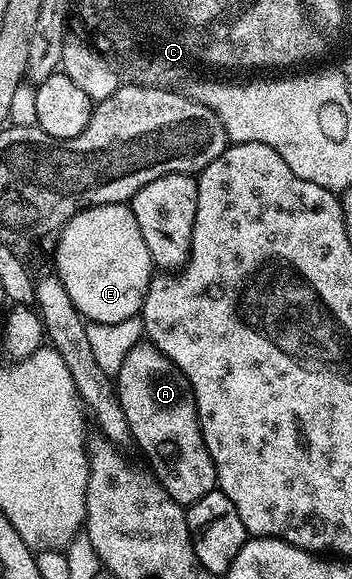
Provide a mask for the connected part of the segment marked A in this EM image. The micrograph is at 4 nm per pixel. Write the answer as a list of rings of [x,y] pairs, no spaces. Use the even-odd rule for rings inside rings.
[[[139,342],[131,349],[129,356],[125,356],[125,364],[121,364],[117,375],[117,391],[134,445],[139,445],[140,452],[147,457],[146,465],[161,484],[161,488],[165,488],[165,492],[173,496],[173,500],[186,508],[201,500],[201,496],[216,489],[215,465],[213,456],[209,456],[209,448],[205,448],[205,440],[201,436],[195,394],[191,391],[190,380],[179,371],[177,364],[173,364],[173,360],[169,360],[150,342]]]

